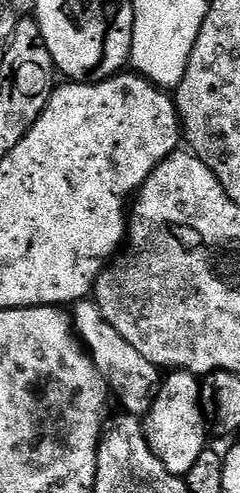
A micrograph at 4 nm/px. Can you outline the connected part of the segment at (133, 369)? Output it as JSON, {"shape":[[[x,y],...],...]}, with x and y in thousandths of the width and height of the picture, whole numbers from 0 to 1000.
{"shape":[[[346,609],[321,615],[304,623],[300,643],[313,671],[342,688],[342,700],[371,710],[379,726],[442,761],[471,797],[488,805],[492,799],[508,805],[508,815],[525,822],[521,838],[542,844],[604,844],[633,828],[642,807],[658,801],[663,744],[638,742],[613,726],[583,722],[583,714],[567,714],[567,706],[533,698],[533,690],[492,680],[483,665],[467,665],[467,657],[433,649],[417,625],[388,609]]]}

